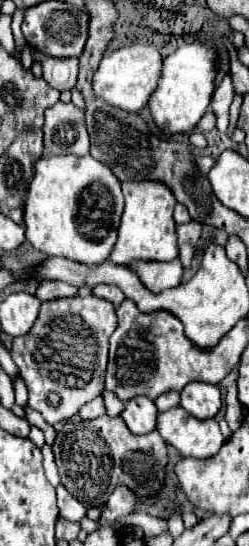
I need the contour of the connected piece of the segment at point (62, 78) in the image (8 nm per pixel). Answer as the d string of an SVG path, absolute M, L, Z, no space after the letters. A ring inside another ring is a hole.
M35 52L35 60L43 64L43 78L49 82L49 86L57 88L59 92L75 86L79 74L78 58L49 58L41 52Z

